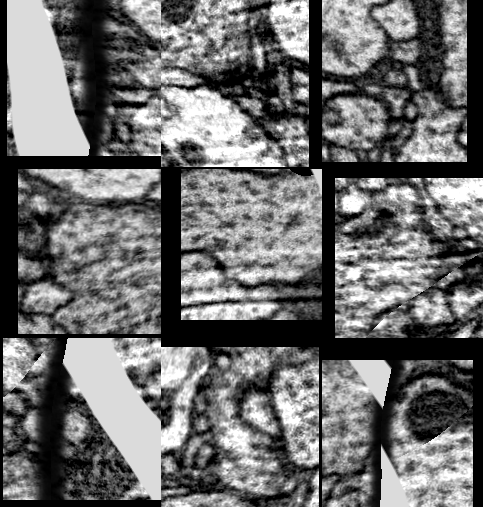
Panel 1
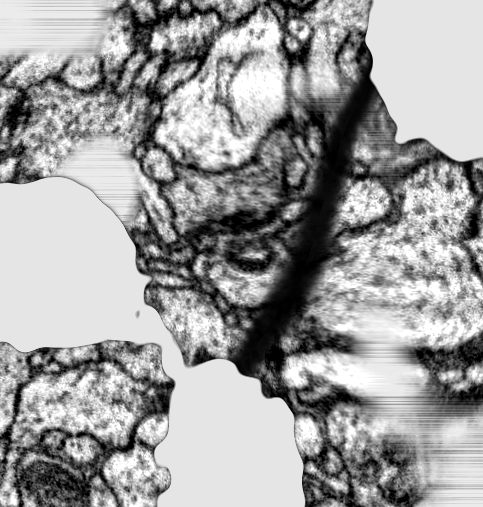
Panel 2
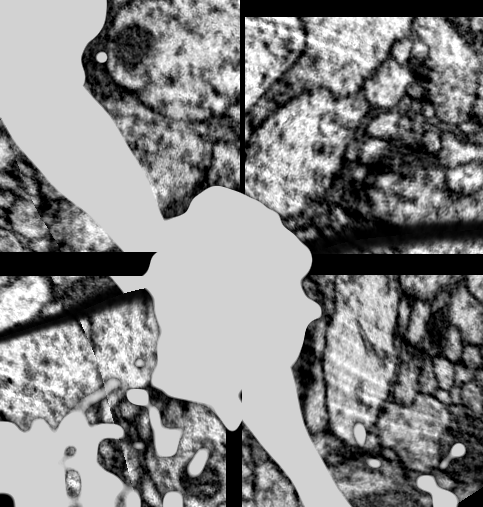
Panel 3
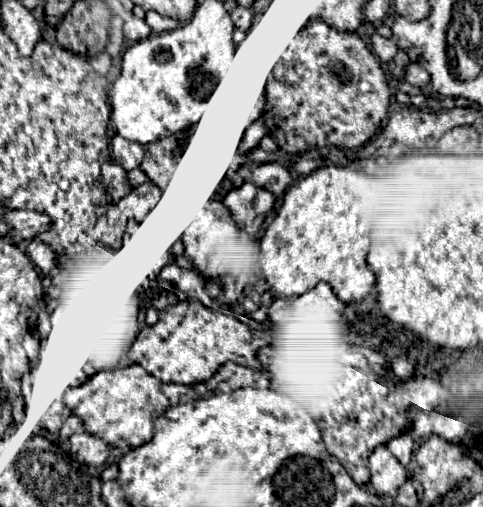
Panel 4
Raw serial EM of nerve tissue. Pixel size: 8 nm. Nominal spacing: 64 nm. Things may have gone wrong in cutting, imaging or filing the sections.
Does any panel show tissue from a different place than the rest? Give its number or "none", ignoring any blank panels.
none

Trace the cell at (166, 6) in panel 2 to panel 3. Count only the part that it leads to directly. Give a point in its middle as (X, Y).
(443, 375)

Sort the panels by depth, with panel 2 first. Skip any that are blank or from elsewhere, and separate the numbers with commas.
2, 3, 1, 4

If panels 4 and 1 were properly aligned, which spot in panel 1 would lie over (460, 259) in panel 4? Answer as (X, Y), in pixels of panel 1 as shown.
(269, 200)

